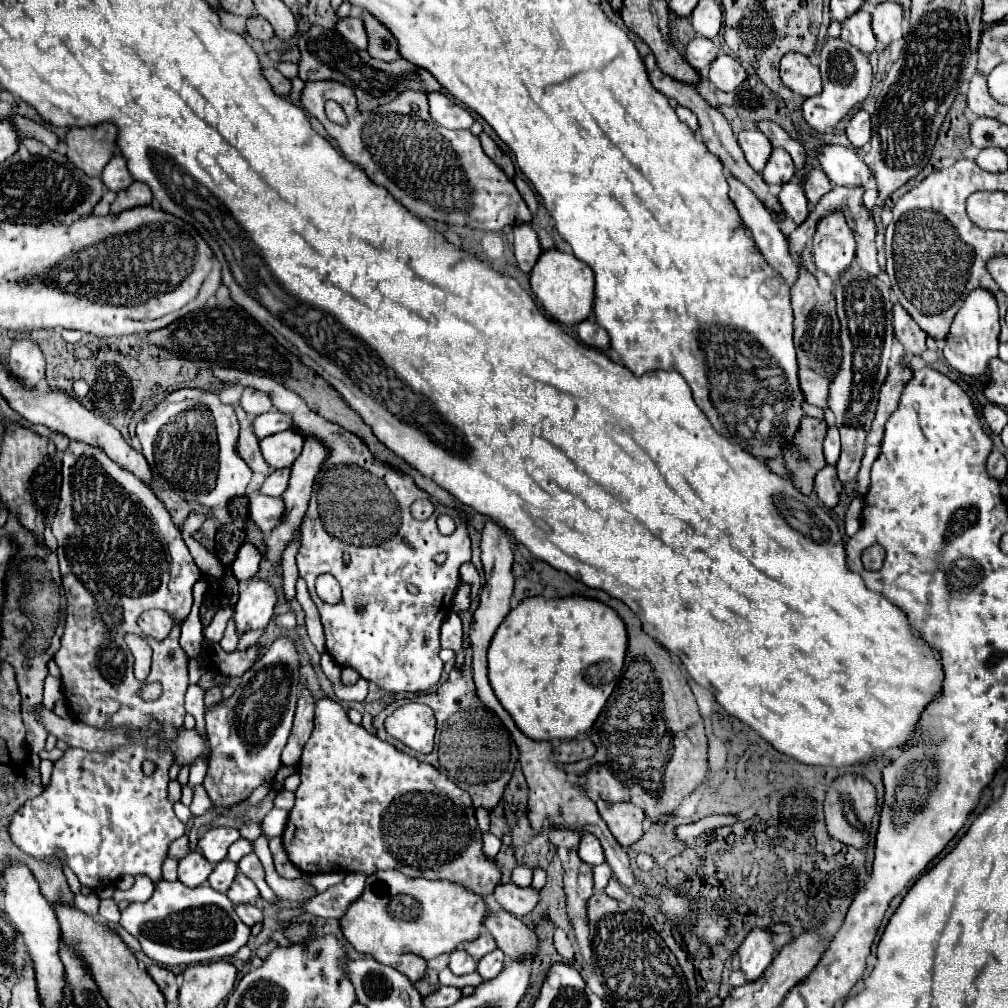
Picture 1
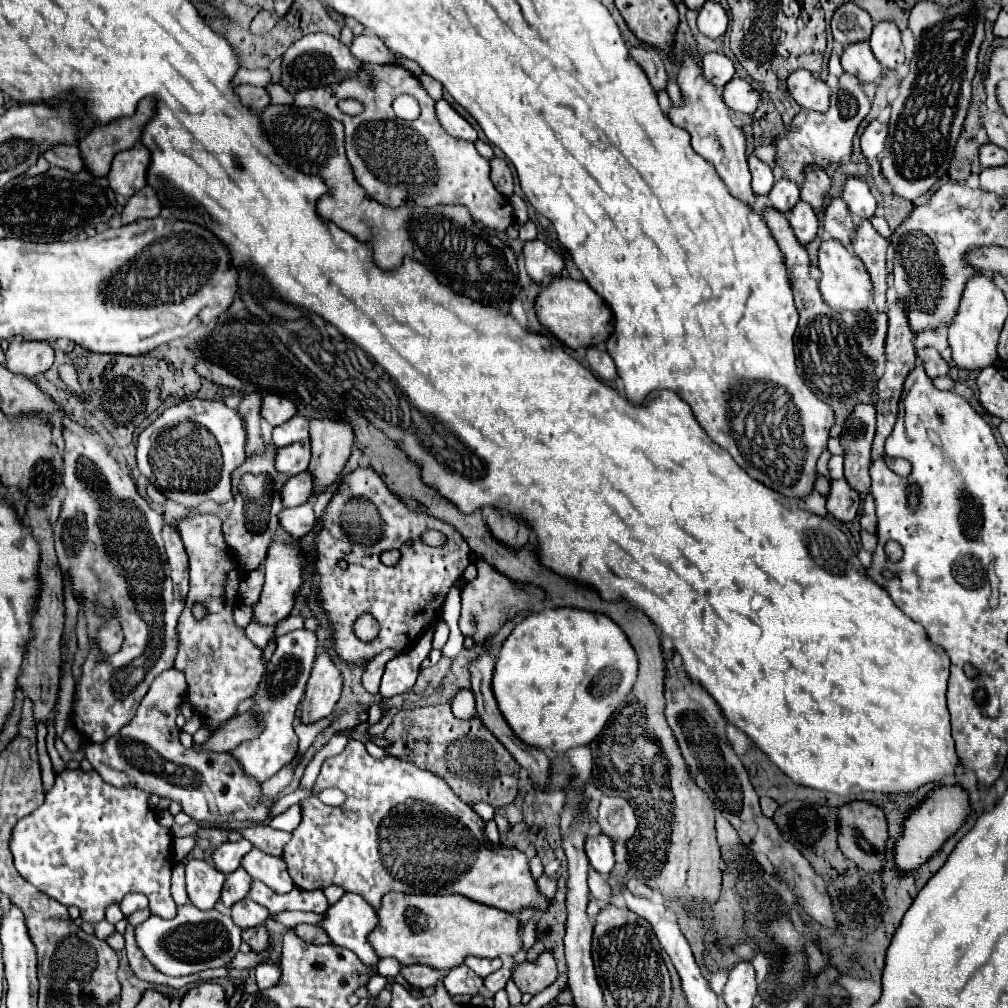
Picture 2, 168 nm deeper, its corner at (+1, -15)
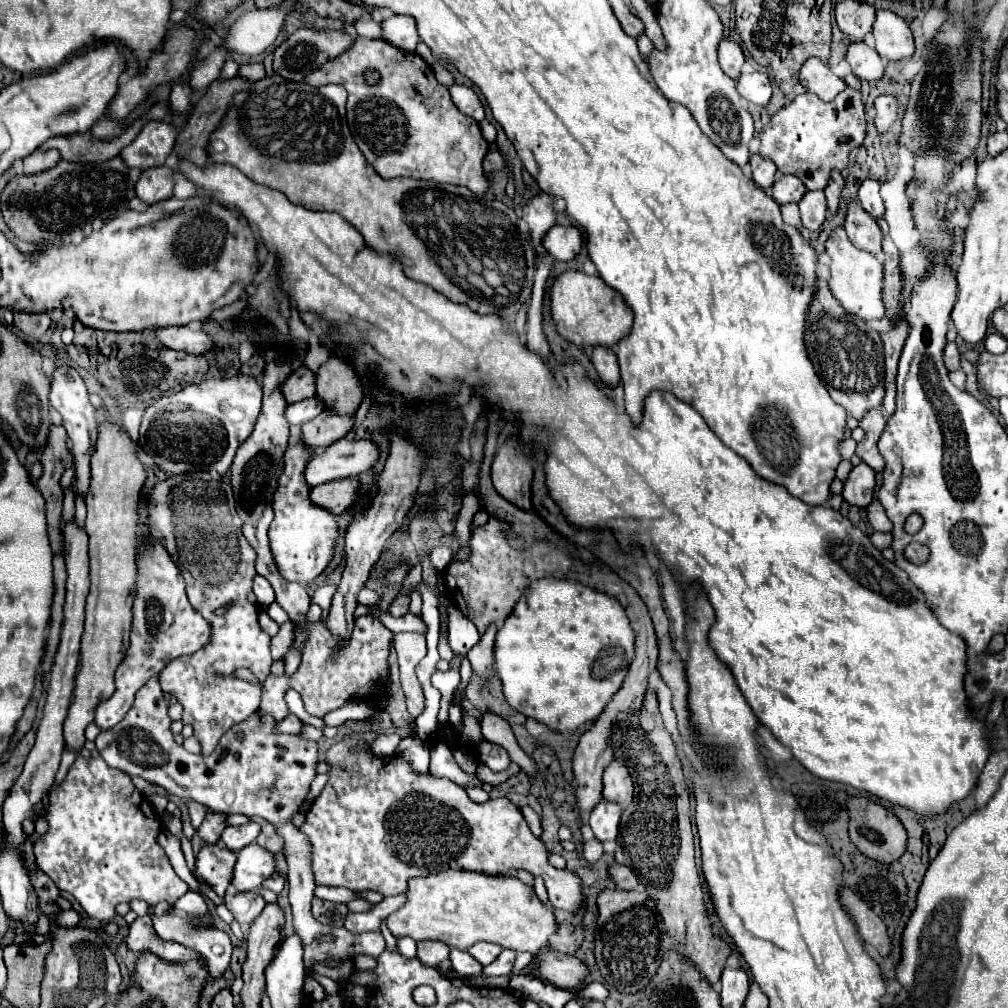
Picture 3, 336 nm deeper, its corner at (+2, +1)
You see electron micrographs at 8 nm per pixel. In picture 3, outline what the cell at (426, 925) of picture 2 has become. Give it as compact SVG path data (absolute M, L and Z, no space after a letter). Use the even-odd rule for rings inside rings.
M448 869L439 872L438 874L410 880L410 884L408 884L408 892L406 892L406 894L408 894L408 902L402 906L402 910L394 912L394 916L388 916L388 928L390 928L390 932L392 932L396 938L398 938L398 936L410 936L410 938L414 938L416 942L420 942L420 944L418 944L418 960L420 960L422 964L426 964L426 966L440 966L440 964L448 958L448 952L450 952L448 946L458 948L458 950L468 950L468 948L470 948L472 944L476 944L476 942L492 942L492 944L498 944L498 946L502 946L502 948L512 948L512 950L516 950L516 952L538 954L538 952L548 944L548 938L558 930L558 918L556 918L554 910L552 910L548 904L544 904L544 902L536 896L534 886L520 882L516 876L490 876L490 874L484 874L484 872Z

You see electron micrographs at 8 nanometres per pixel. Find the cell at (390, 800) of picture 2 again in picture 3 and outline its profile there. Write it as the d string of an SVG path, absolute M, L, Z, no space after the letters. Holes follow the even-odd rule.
M344 738L336 742L326 758L332 762L330 780L322 794L314 800L306 814L302 832L312 842L312 870L316 884L324 886L344 886L350 890L376 890L382 896L402 894L408 888L408 880L416 876L438 874L448 868L478 870L486 874L512 874L516 868L524 868L534 876L542 876L548 888L550 904L566 914L576 914L584 908L586 896L582 880L570 870L558 870L548 862L548 848L542 838L534 836L520 812L510 798L490 798L484 804L472 802L466 790L446 778L436 778L428 774L416 774L410 764L398 756L366 756L352 754L350 750L362 742Z

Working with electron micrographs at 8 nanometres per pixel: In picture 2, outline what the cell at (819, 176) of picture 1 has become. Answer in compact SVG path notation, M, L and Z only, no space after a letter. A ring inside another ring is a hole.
M831 198L829 206L823 212L823 230L829 238L835 238L849 246L851 236L855 234L855 220L841 198Z

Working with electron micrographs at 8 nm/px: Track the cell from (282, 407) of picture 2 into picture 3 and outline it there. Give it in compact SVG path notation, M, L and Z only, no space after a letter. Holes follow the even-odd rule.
M302 364L300 368L296 368L296 372L290 376L290 380L286 380L284 396L292 404L298 400L310 398L314 394L316 394L316 374L308 366Z

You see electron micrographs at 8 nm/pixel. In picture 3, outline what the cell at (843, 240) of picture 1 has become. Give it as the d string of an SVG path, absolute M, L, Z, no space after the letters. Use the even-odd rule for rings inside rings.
M836 228L832 232L832 236L826 242L826 252L832 258L832 278L828 282L834 298L842 304L842 308L852 314L858 316L860 320L868 322L868 320L882 320L884 318L884 302L882 302L882 280L884 280L884 268L882 262L864 250L858 250L846 236L844 228Z

